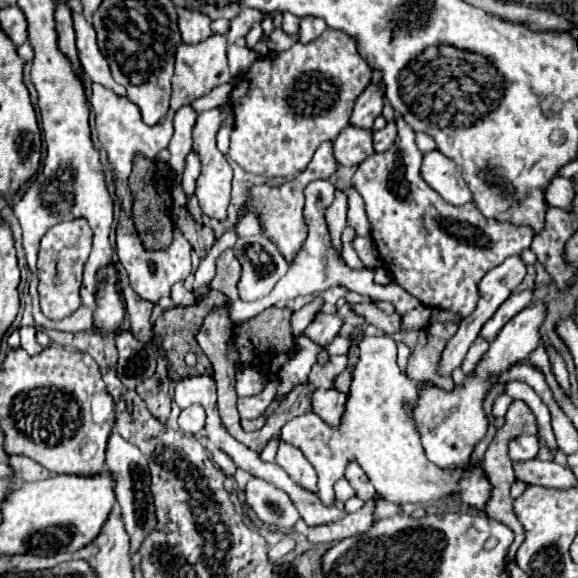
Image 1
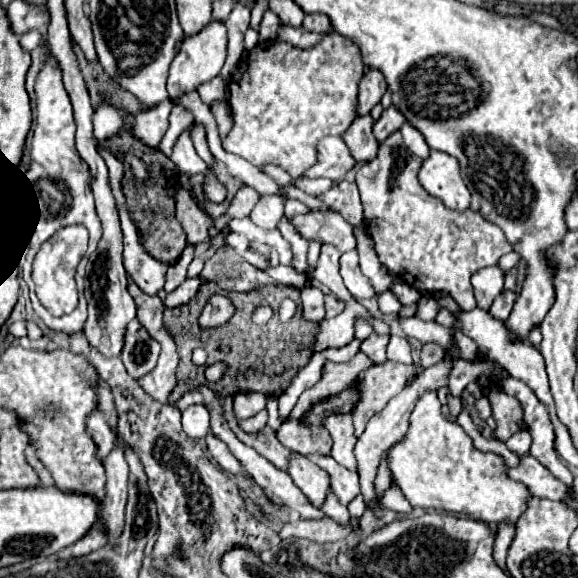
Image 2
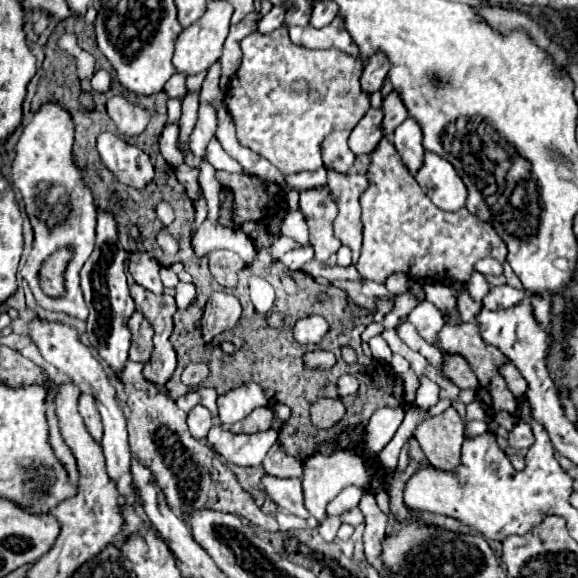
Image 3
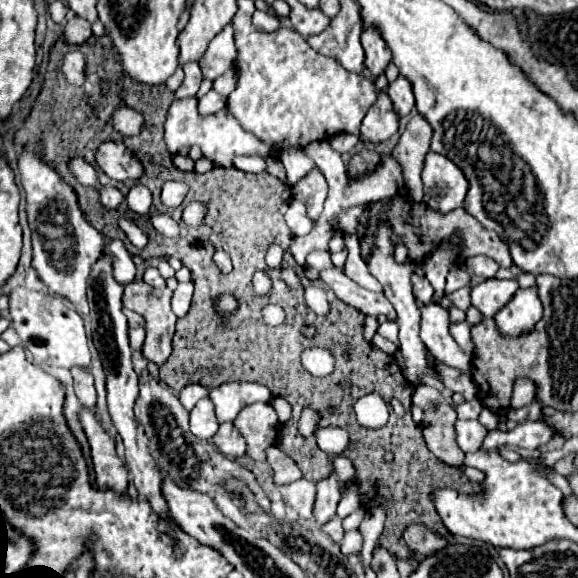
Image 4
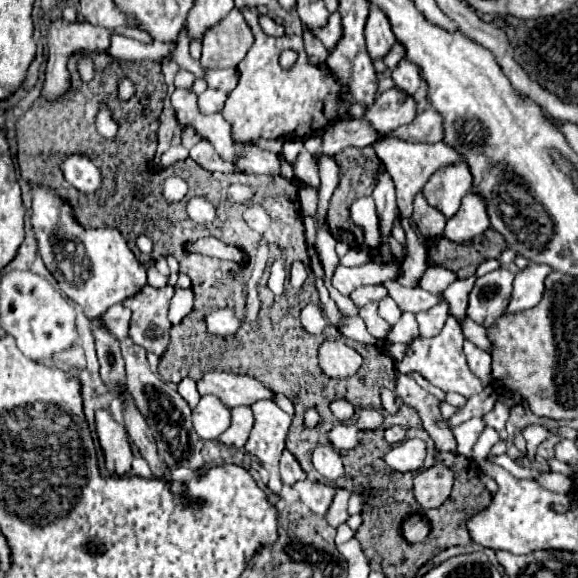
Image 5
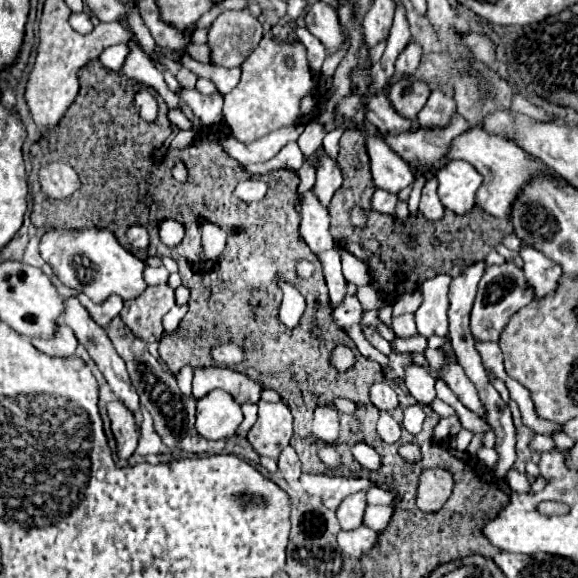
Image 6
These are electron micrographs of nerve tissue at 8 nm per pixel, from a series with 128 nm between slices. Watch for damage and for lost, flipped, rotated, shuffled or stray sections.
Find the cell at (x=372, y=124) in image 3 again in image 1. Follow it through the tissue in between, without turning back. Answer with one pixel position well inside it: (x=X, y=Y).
(x=353, y=145)

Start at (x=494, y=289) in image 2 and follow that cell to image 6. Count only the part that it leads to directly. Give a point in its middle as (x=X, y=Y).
(x=409, y=303)

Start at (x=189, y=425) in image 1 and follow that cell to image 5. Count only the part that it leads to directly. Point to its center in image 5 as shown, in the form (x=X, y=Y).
(x=211, y=418)

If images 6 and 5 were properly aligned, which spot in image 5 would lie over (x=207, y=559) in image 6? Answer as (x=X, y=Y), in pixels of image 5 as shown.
(x=207, y=559)

